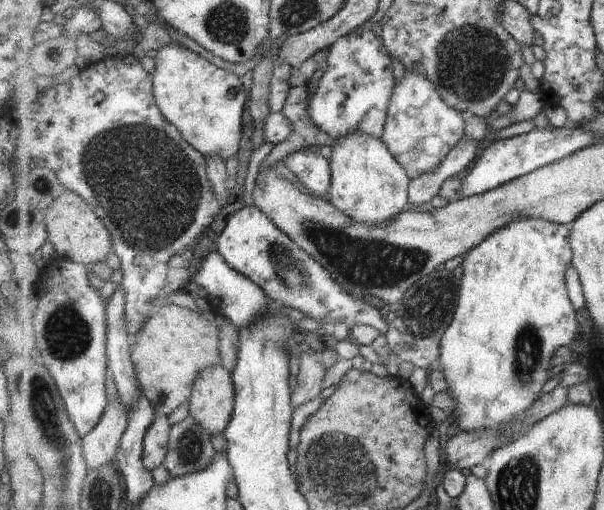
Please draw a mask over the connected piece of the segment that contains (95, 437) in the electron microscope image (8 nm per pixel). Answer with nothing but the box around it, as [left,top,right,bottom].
[83,391,128,471]

